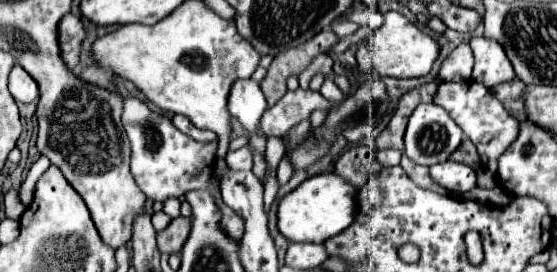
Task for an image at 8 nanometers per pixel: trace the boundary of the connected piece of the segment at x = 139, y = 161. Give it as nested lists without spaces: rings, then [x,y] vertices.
[[[136,97],[124,99],[122,123],[132,145],[132,175],[138,187],[154,201],[166,197],[182,197],[186,191],[208,187],[208,179],[214,175],[216,143],[198,143],[180,133],[172,121],[152,109]]]

